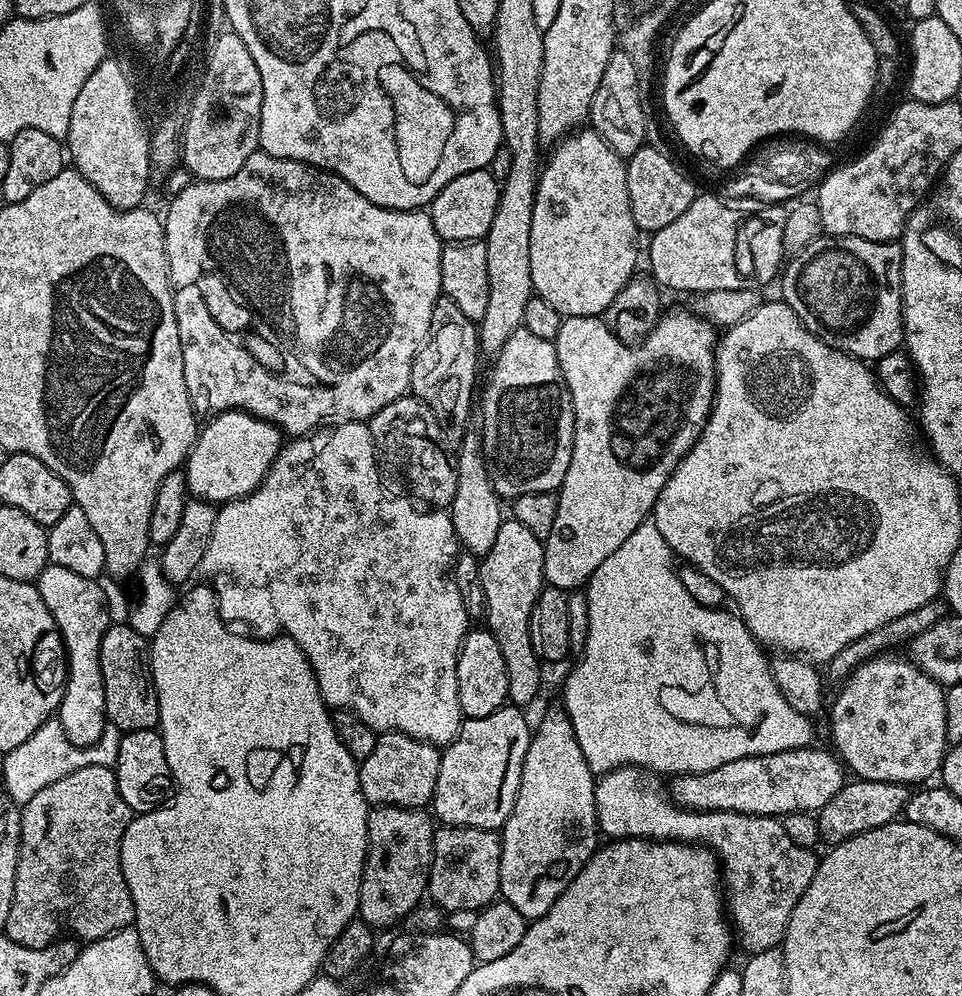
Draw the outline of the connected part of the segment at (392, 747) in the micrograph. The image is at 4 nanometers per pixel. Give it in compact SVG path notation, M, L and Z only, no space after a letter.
M381 732L374 742L370 758L359 761L362 794L369 805L402 806L427 809L438 782L441 749L401 732Z

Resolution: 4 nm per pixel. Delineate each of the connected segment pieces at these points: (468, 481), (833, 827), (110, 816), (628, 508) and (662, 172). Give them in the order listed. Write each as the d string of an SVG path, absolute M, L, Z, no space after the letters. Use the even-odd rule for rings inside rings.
M469 430L464 433L464 441L459 444L454 463L458 474L458 486L454 490L454 498L450 505L452 525L456 531L459 547L473 552L476 558L482 558L494 546L494 538L498 538L498 530L504 524L506 512L500 509L502 497L496 493L488 477L488 467L484 461L484 451L480 448L479 431Z
M849 779L842 790L838 790L838 794L834 794L834 798L830 798L830 802L826 802L826 806L819 810L821 841L828 846L841 844L866 830L874 830L878 826L886 826L893 820L901 819L909 795L910 788L906 784Z
M82 766L82 770L74 770L74 774L66 774L66 778L58 778L51 786L46 786L39 794L34 794L30 802L22 805L20 814L20 853L18 854L18 874L14 874L14 903L10 906L10 918L6 921L6 934L21 943L22 946L44 948L61 939L65 934L75 934L81 941L97 940L103 936L114 934L118 930L129 927L136 919L134 898L130 898L130 886L126 886L126 878L122 874L122 834L126 834L126 826L133 818L133 811L118 794L118 782L115 771L109 766Z
M665 311L657 324L650 330L650 334L643 342L633 346L623 344L604 323L603 319L595 316L566 316L561 319L560 329L555 341L556 353L560 369L564 375L566 386L570 390L570 398L574 406L574 446L570 466L566 470L566 478L561 482L558 489L558 514L554 514L554 530L550 530L550 538L544 541L544 579L549 585L563 590L580 590L587 585L588 579L638 530L640 524L645 523L651 517L653 508L658 502L658 494L662 486L674 474L678 462L698 442L702 430L708 421L708 415L712 413L712 401L716 398L716 345L718 343L718 332L715 327L703 316L697 316L689 312L668 312Z
M645 146L637 150L633 156L627 157L626 186L630 190L630 210L634 214L634 222L641 233L651 234L662 230L662 226L674 222L694 202L698 194L684 172L664 152Z

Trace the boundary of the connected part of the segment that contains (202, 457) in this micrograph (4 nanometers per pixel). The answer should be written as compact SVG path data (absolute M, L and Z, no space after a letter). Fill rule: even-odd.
M222 412L211 417L208 425L199 429L196 443L188 453L186 461L186 475L188 490L195 499L203 500L214 505L226 504L230 500L237 500L249 496L266 478L274 458L282 447L282 433L270 422L259 420L251 412Z

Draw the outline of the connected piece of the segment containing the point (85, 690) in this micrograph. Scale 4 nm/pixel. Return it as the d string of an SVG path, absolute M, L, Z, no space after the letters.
M48 563L34 583L38 594L42 594L42 602L46 602L46 610L54 614L54 622L64 639L64 655L68 657L68 681L58 709L60 725L74 746L95 748L96 743L106 736L100 651L110 617L104 592L96 580L82 578L82 574L74 574L74 570L66 570L66 566L57 564Z

